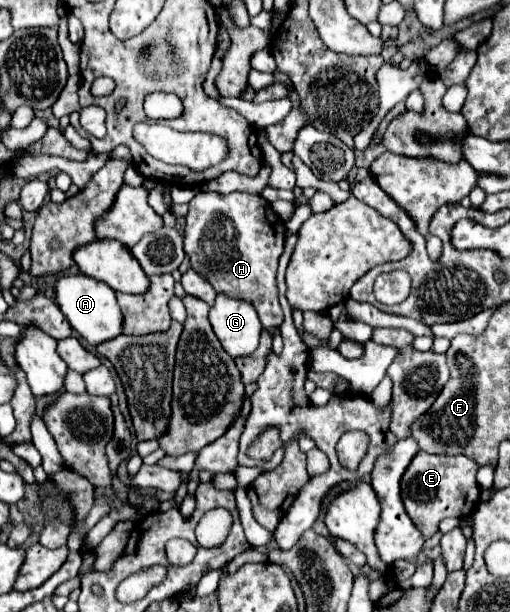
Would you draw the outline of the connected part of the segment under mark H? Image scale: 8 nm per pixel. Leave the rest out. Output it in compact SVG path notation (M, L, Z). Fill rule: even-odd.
M200 192L190 200L184 230L184 252L190 256L192 268L204 276L216 292L250 300L266 330L278 328L282 324L282 308L278 304L276 268L284 250L286 228L270 208L270 202L244 192L232 192L228 196Z

